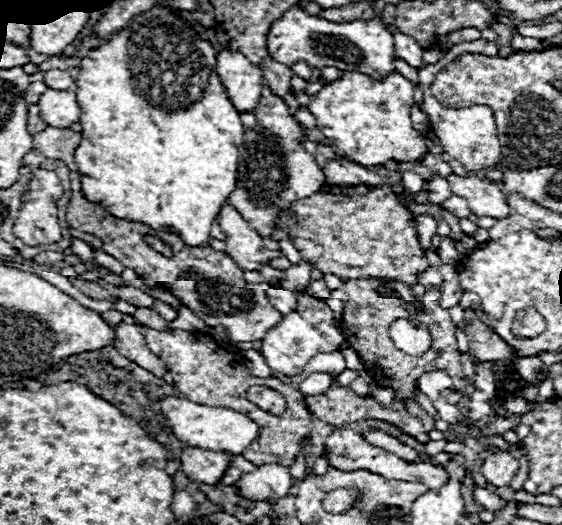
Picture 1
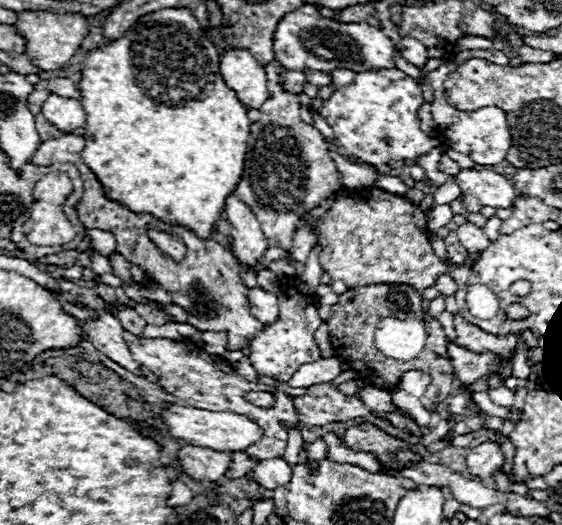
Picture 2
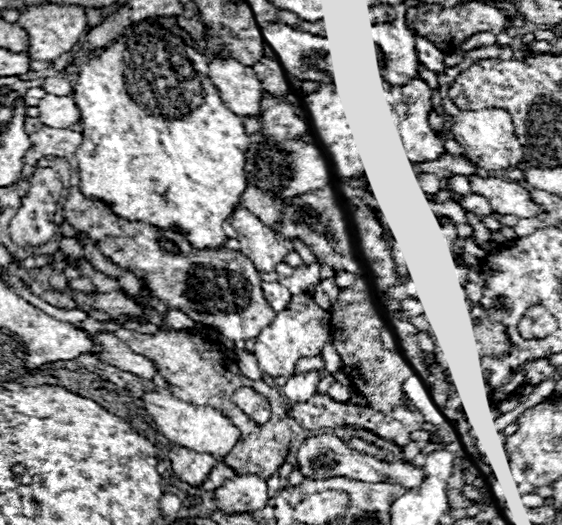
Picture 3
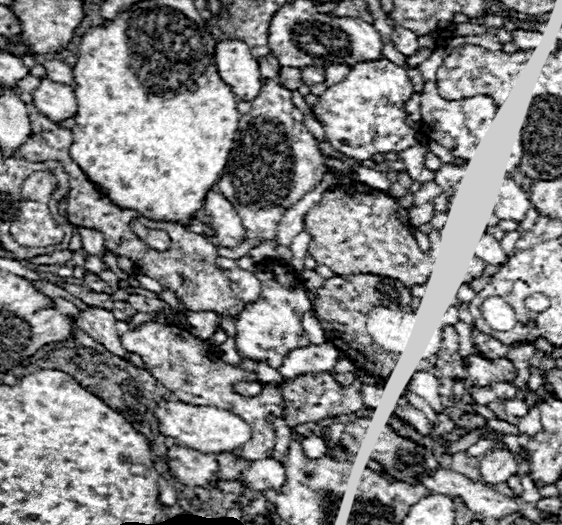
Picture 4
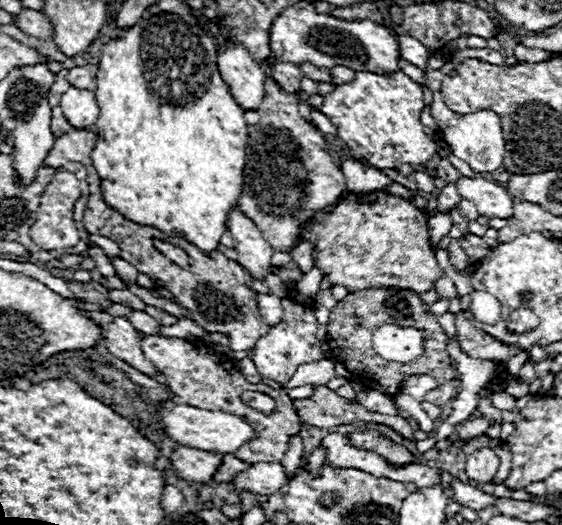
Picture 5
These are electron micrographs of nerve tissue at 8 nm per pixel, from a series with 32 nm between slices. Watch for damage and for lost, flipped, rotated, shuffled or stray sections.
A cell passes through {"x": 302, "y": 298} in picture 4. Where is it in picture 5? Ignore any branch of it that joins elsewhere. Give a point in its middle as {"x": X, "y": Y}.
{"x": 295, "y": 342}

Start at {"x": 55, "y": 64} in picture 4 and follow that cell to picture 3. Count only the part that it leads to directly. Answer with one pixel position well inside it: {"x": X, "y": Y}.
{"x": 57, "y": 86}

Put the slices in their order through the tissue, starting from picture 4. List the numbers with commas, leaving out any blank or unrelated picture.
4, 2, 5, 1, 3

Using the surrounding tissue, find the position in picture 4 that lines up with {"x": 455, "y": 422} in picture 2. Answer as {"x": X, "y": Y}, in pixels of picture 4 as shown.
{"x": 468, "y": 429}

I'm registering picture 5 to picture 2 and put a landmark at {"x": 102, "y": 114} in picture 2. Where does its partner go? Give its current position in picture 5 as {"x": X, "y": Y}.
{"x": 112, "y": 109}

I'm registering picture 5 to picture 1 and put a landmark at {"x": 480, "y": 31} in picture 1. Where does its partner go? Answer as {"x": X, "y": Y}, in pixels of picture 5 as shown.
{"x": 485, "y": 41}

